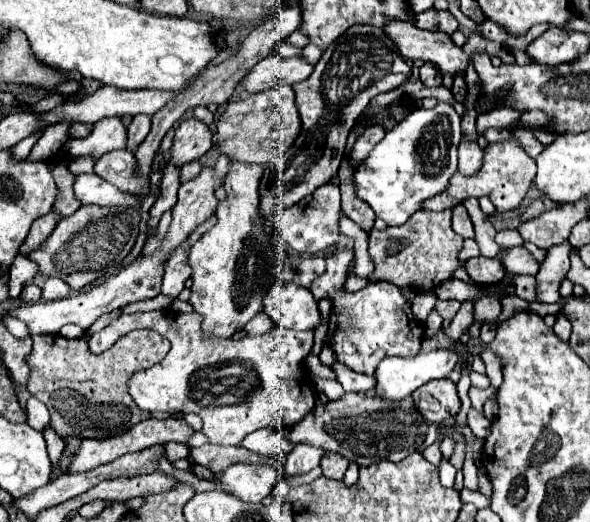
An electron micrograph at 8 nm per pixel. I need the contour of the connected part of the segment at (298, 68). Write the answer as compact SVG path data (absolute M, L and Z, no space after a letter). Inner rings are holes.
M270 54L250 70L250 74L240 82L240 86L246 92L256 94L278 84L298 84L306 80L312 72L314 72L314 64L306 62L302 56L284 60Z

